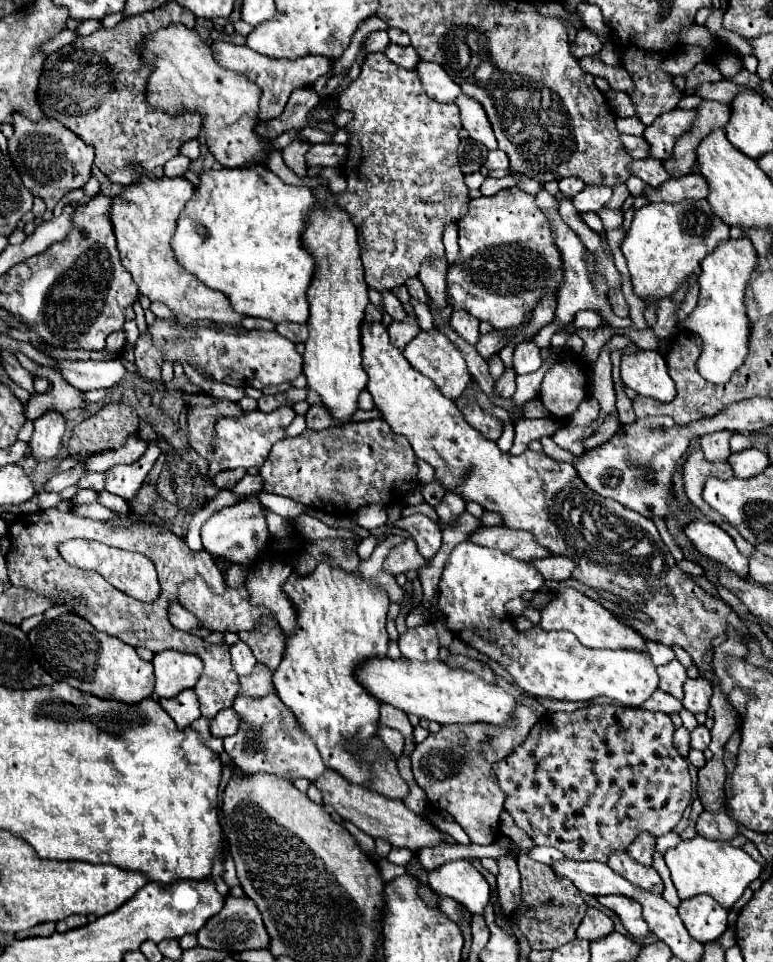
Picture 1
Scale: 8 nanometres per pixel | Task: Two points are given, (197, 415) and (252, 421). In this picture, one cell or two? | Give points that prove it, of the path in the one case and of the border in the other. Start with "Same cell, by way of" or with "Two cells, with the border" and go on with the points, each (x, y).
Two cells, with the border (210, 462), (215, 452), (213, 447), (213, 441), (215, 438), (215, 423), (218, 422), (220, 418), (238, 417), (239, 415), (245, 414), (245, 412)

